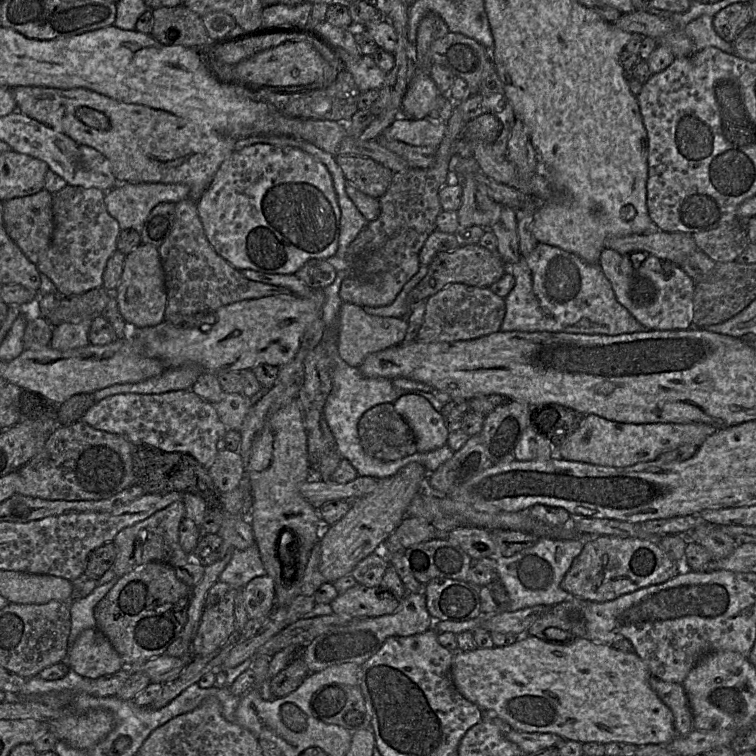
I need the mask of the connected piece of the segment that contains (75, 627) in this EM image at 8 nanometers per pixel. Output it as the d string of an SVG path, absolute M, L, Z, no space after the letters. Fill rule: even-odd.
M114 577L110 582L96 586L87 597L70 603L71 631L68 638L68 650L82 631L96 627L94 609L119 579Z

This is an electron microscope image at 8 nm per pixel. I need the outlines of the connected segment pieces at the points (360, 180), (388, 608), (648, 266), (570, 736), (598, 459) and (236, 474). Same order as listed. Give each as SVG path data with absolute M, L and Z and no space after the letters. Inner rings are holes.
M352 155L335 158L346 180L362 193L379 199L390 186L393 172L373 159Z
M360 583L339 594L331 603L335 614L354 618L379 617L396 612L402 599L380 587Z
M610 248L602 251L598 265L610 282L617 301L648 331L693 327L691 304L696 283L678 265L648 252L621 254Z
M526 633L518 634L518 639L511 645L492 648L476 648L473 651L457 651L454 653L451 674L458 692L467 700L478 706L481 710L488 710L506 722L512 729L526 733L553 733L564 740L580 743L597 742L603 745L612 742L624 742L636 746L649 744L668 744L677 737L674 728L674 717L663 701L652 690L649 679L651 673L646 663L634 652L625 653L613 648L609 644L598 643L587 638L576 638L567 644L552 644Z
M589 414L581 425L559 446L552 457L610 467L628 467L656 460L662 453L683 444L701 445L717 428L705 423L645 423L633 424L608 420Z
M221 448L213 464L208 467L208 473L221 493L238 488L245 475L244 462L239 451Z

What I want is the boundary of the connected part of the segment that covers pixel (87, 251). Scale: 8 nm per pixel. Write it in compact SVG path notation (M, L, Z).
M66 185L53 194L54 231L48 249L36 264L55 285L62 297L83 294L103 285L103 273L111 255L117 250L121 232L119 224L107 211L105 192L98 188Z

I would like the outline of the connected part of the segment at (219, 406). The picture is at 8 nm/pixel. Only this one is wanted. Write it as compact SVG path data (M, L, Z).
M223 392L223 398L212 405L227 430L239 431L253 403L258 400L259 397L247 398L242 393Z

